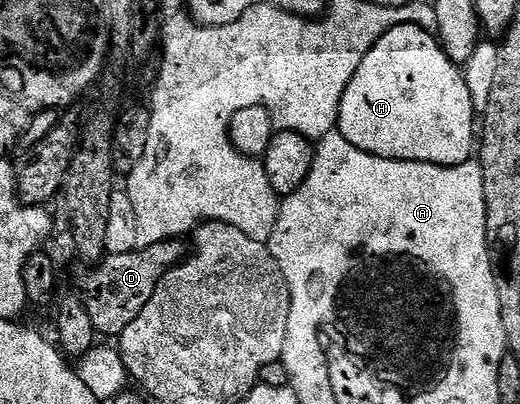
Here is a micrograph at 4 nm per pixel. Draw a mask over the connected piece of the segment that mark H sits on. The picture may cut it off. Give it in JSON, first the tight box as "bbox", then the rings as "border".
{"bbox":[336,26,476,166],"border":[[[421,26],[392,28],[360,60],[356,76],[344,88],[336,127],[339,134],[360,152],[401,162],[423,162],[433,166],[459,166],[471,161],[476,150],[476,111],[465,73],[442,50],[431,31]]]}

